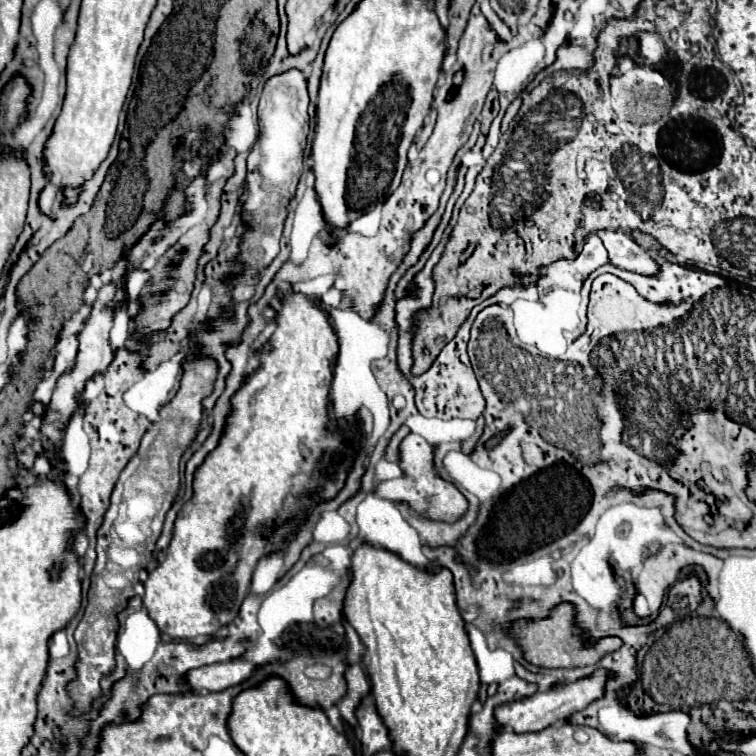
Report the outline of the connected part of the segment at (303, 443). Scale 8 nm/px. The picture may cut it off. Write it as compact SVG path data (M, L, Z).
M292 293L290 297L282 299L282 309L278 311L276 323L278 323L278 329L276 329L276 333L268 341L268 345L274 347L274 351L264 351L262 353L262 365L252 373L248 383L234 395L234 399L232 399L234 413L228 417L228 431L224 433L224 439L220 441L216 451L196 471L196 477L194 477L194 497L182 507L182 511L180 511L180 515L178 515L178 519L174 523L174 535L172 535L172 541L168 545L164 563L160 563L158 569L150 571L148 579L144 581L144 595L146 595L144 607L146 607L148 615L150 615L150 619L160 629L160 633L172 637L174 641L190 641L190 643L194 643L198 637L212 637L214 633L220 631L220 627L228 625L238 615L240 605L242 605L244 597L248 595L252 573L254 573L258 561L262 557L266 557L268 553L272 553L272 551L284 549L296 537L300 527L304 527L304 523L306 523L308 515L312 513L312 509L318 503L332 501L338 495L338 491L346 485L348 471L354 467L356 455L362 449L364 431L360 429L360 421L356 421L356 423L344 423L344 427L342 425L330 427L330 423L328 423L328 407L330 407L328 393L330 393L330 385L332 385L332 369L334 369L336 357L338 357L338 339L336 339L336 333L334 333L332 325L326 319L326 315L322 311L318 311L300 293Z

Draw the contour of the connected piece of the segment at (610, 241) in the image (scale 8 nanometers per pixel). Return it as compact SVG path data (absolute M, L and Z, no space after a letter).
M598 231L596 235L604 241L610 253L610 259L616 267L622 267L640 275L658 275L660 265L656 263L656 259L628 235L618 231Z

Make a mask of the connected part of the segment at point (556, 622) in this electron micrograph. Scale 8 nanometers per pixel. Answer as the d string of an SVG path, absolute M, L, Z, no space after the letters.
M562 603L556 607L556 611L552 613L550 619L542 619L536 623L518 623L516 631L520 631L520 639L518 645L524 649L524 655L530 663L540 665L540 667L578 667L578 665L592 665L596 663L602 655L616 651L622 641L616 637L608 637L608 639L600 639L594 647L586 649L582 639L582 631L578 631L572 625L572 605Z

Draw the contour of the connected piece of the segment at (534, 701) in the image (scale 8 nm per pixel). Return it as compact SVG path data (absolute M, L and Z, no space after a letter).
M598 669L592 677L586 677L586 679L580 679L580 681L574 681L570 685L564 685L564 687L556 687L556 689L550 689L546 693L534 693L530 697L522 697L518 701L510 701L510 703L502 703L494 709L494 721L500 725L500 727L508 727L510 731L514 733L536 733L536 731L542 731L558 721L564 721L568 719L572 713L576 711L582 711L588 703L600 699L604 695L604 683L608 679L608 673L604 669Z

